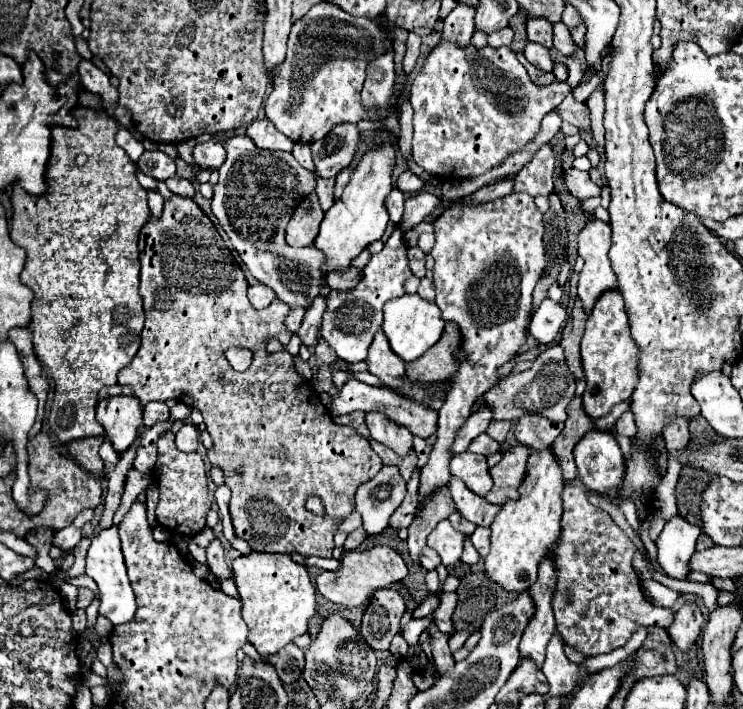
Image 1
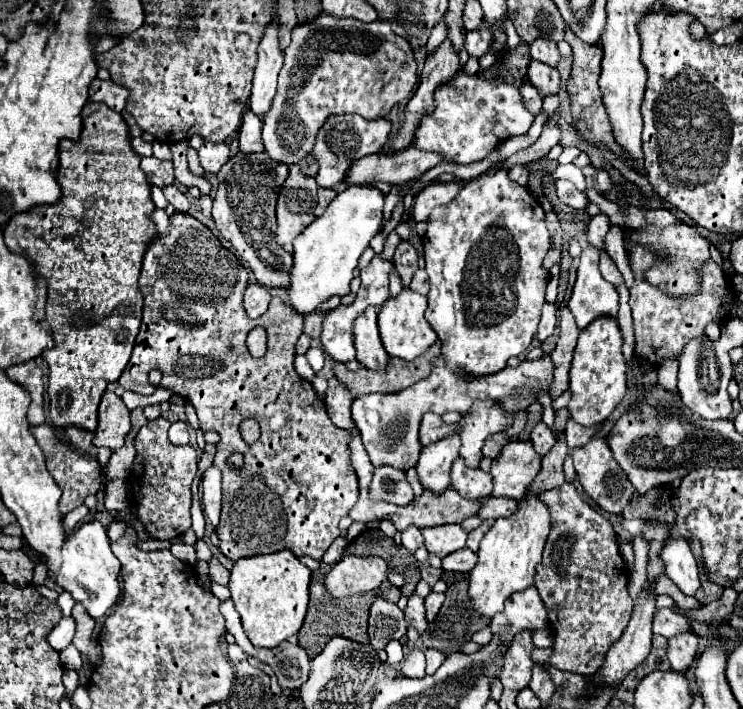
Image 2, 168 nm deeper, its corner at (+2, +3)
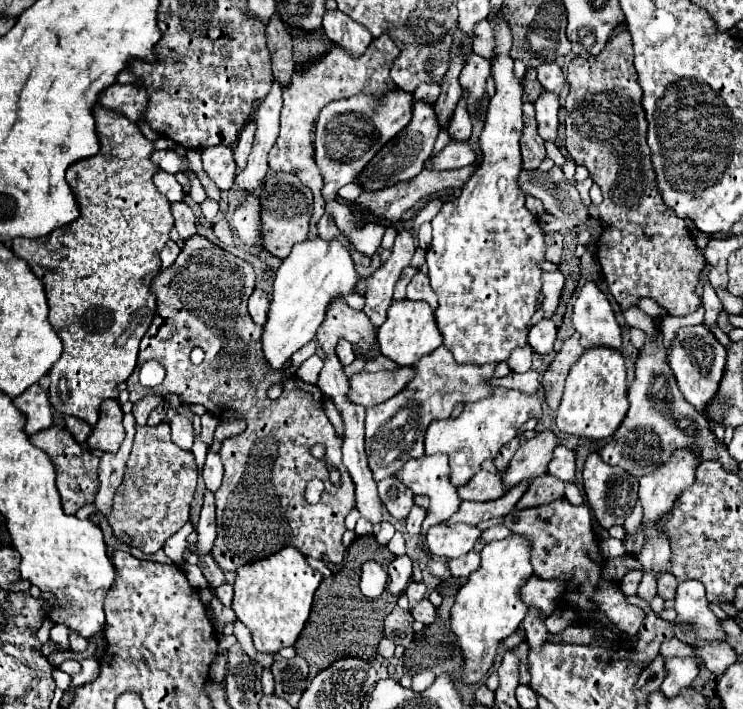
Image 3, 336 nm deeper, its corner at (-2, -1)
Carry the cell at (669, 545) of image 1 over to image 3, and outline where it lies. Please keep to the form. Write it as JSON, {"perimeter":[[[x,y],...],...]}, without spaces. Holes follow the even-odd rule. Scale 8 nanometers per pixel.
{"perimeter":[[[684,581],[676,589],[676,621],[684,631],[676,631],[676,637],[682,643],[698,641],[724,641],[724,631],[718,625],[718,619],[708,609],[706,591],[700,581]]]}

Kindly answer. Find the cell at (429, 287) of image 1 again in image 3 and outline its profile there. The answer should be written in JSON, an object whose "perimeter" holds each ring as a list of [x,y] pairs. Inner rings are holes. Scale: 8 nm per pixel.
{"perimeter":[[[418,271],[418,273],[414,275],[414,279],[410,281],[406,297],[408,297],[408,299],[420,299],[420,301],[428,301],[428,303],[432,305],[432,309],[438,305],[438,299],[436,299],[434,291],[430,289],[428,275],[424,275],[422,271]]]}

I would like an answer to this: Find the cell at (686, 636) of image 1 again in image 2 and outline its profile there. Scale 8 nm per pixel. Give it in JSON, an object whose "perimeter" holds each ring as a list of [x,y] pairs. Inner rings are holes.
{"perimeter":[[[680,633],[678,637],[668,639],[666,655],[672,671],[684,673],[692,665],[696,651],[698,651],[698,637],[694,633]]]}

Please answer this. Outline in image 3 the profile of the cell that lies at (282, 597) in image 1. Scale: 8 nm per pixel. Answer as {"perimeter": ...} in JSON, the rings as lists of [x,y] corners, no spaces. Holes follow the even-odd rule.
{"perimeter":[[[284,547],[266,559],[248,563],[236,573],[232,609],[236,617],[250,629],[254,647],[262,653],[278,653],[282,647],[294,645],[310,615],[312,599],[322,575],[310,569],[306,557],[294,547]]]}

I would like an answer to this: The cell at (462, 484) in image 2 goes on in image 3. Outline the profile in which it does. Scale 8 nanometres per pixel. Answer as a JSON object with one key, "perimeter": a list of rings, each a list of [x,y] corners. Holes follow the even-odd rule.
{"perimeter":[[[478,471],[472,481],[458,487],[458,497],[466,501],[494,501],[506,493],[506,487],[500,475],[492,475],[488,471]]]}

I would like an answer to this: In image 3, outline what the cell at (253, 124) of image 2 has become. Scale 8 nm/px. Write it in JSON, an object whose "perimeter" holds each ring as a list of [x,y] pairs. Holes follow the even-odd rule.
{"perimeter":[[[248,121],[246,127],[242,129],[240,137],[238,137],[238,143],[236,143],[236,149],[234,149],[234,159],[236,159],[238,169],[244,169],[246,167],[246,159],[248,159],[252,141],[254,141],[254,131],[256,131],[254,121]]]}

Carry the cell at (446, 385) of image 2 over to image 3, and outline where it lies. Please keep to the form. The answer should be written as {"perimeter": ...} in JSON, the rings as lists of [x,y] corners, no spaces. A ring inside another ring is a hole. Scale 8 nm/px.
{"perimeter":[[[442,345],[434,353],[422,357],[416,365],[416,377],[406,385],[404,391],[394,395],[392,399],[374,405],[366,409],[366,455],[368,455],[368,465],[374,473],[374,479],[380,481],[384,477],[390,477],[402,469],[402,465],[414,457],[424,455],[424,433],[430,421],[434,419],[448,419],[456,403],[468,403],[468,401],[480,401],[488,397],[494,391],[494,385],[490,383],[494,379],[494,365],[458,365],[452,357],[452,353]]]}

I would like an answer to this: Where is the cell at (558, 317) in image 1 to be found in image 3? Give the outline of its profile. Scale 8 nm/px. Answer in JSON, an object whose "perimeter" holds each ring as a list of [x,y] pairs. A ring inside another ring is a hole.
{"perimeter":[[[542,319],[530,329],[530,347],[536,353],[550,353],[552,345],[556,341],[556,325],[552,319]]]}

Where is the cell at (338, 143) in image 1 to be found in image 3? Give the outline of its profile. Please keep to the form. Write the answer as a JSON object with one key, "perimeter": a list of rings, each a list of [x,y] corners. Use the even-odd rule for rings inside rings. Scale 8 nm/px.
{"perimeter":[[[392,91],[382,101],[372,95],[356,95],[328,103],[316,121],[316,165],[324,177],[324,199],[338,199],[338,189],[354,183],[354,177],[362,173],[362,165],[382,149],[396,133],[400,133],[412,117],[412,93]]]}

